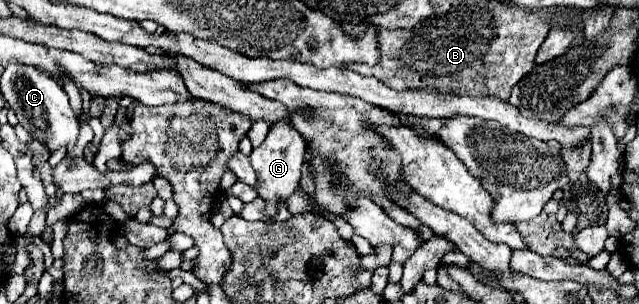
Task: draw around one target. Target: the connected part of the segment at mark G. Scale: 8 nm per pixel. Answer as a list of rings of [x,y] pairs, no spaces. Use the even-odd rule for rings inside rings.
[[[280,119],[278,123],[272,123],[262,145],[252,149],[250,161],[254,171],[258,173],[258,195],[268,203],[264,211],[266,215],[274,215],[276,203],[282,197],[288,197],[290,193],[294,193],[294,189],[298,187],[300,171],[304,165],[304,153],[306,153],[306,141],[302,139],[302,135],[298,135],[298,131],[294,131],[288,119]]]

